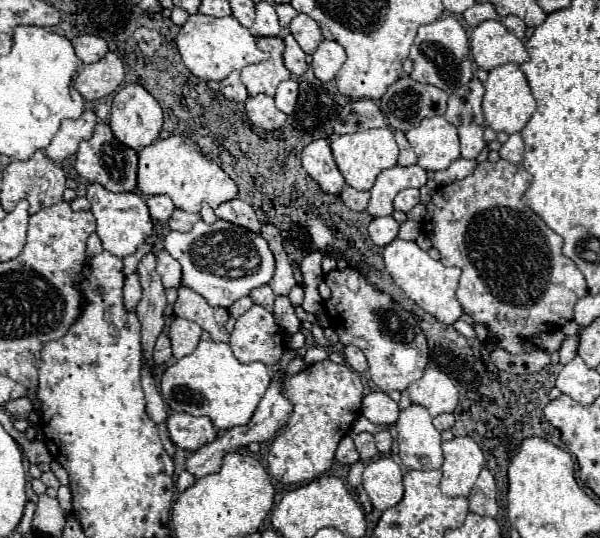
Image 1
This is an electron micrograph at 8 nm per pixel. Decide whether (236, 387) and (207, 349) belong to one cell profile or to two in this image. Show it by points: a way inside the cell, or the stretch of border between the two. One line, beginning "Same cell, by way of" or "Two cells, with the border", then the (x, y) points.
Same cell, by way of (219, 369)

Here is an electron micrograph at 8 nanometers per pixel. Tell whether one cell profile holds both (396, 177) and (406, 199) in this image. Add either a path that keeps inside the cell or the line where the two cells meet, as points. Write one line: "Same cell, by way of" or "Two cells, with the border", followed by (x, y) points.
Two cells, with the border (395, 211), (395, 208), (393, 207), (393, 201), (398, 192), (401, 192), (406, 188), (419, 189)

